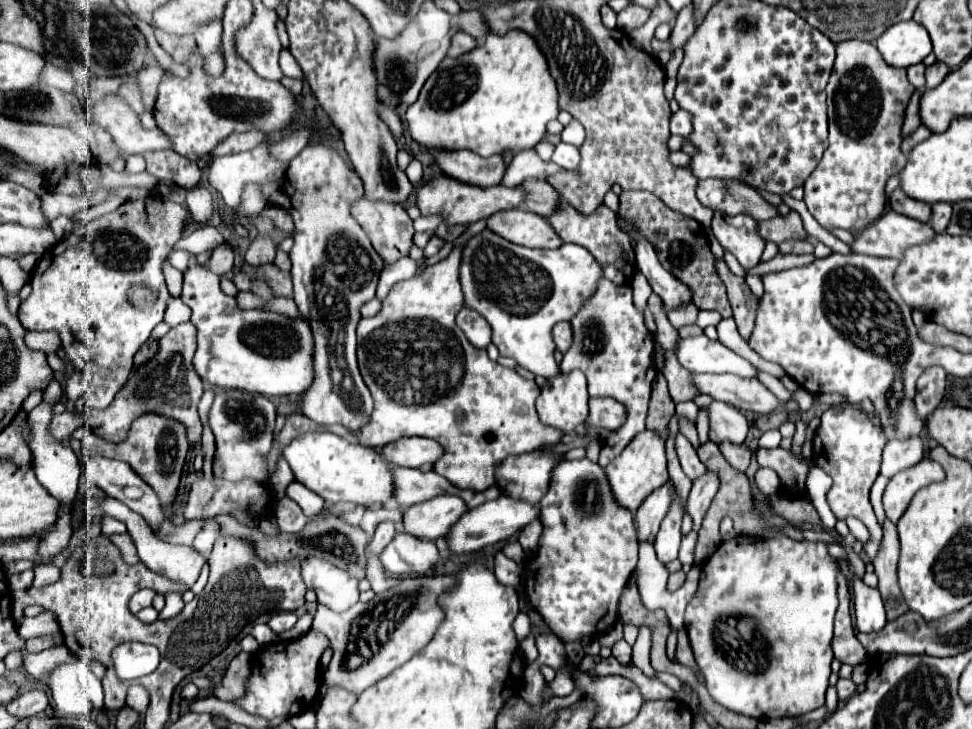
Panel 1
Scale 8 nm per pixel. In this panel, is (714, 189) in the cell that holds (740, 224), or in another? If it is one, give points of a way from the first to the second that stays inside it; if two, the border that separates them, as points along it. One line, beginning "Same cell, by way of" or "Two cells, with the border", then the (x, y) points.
Two cells, with the border (713, 211), (719, 210), (721, 213), (731, 215), (749, 214), (749, 217), (756, 218), (756, 220), (759, 222)

